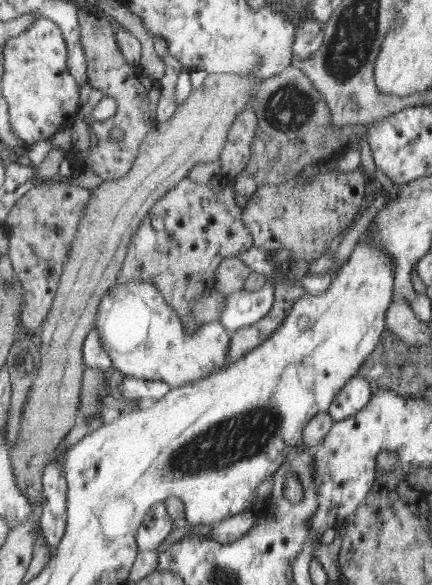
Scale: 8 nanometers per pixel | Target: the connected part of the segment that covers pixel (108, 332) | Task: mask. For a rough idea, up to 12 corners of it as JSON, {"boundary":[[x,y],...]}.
{"boundary":[[152,281],[116,285],[95,329],[125,377],[176,388],[230,364],[231,335],[187,332]]}

